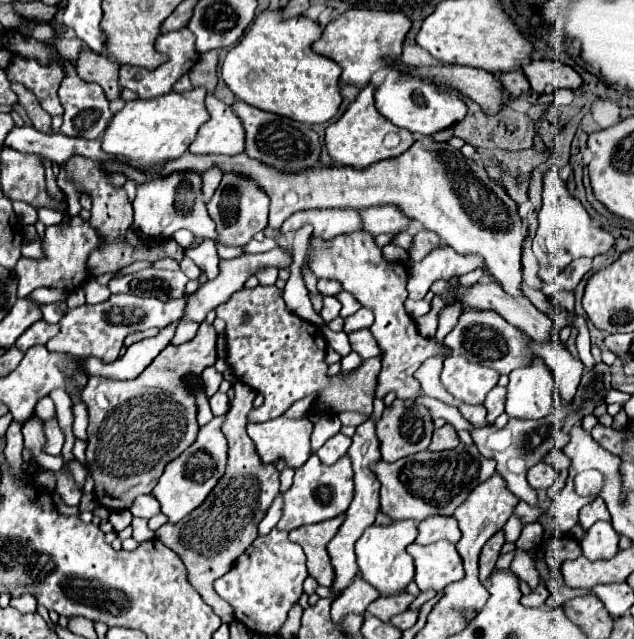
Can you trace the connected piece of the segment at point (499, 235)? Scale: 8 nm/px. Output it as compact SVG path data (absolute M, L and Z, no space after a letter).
M419 136L415 144L403 152L401 156L381 160L381 166L371 164L363 170L351 168L351 166L321 166L321 168L307 168L299 172L281 172L273 166L267 166L259 160L249 158L245 152L237 156L195 156L185 152L177 160L165 162L163 166L157 166L157 174L171 174L171 172L183 172L183 170L199 170L201 174L209 170L211 166L219 166L223 172L235 170L239 174L247 174L249 178L257 178L259 186L267 190L271 198L271 212L269 212L269 226L279 228L285 218L289 218L293 212L299 210L311 210L311 208L369 208L369 206L381 206L381 204L397 204L403 214L407 214L413 220L419 220L427 230L433 230L443 244L455 248L459 254L477 254L485 262L485 270L503 286L503 290L515 298L521 298L521 284L523 284L523 220L517 212L517 202L505 192L505 188L499 182L493 182L485 170L485 166L465 158L461 150L455 150L447 142L437 142L431 136Z

